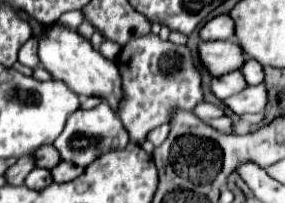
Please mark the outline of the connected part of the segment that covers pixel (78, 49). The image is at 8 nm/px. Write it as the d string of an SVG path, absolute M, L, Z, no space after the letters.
M56 24L46 28L38 42L40 42L40 48L38 48L40 62L52 74L54 80L64 82L78 96L98 96L98 98L102 98L110 104L110 108L114 112L118 112L120 102L124 100L124 96L122 96L122 78L120 78L118 66L112 60L106 60L76 30L58 28Z

